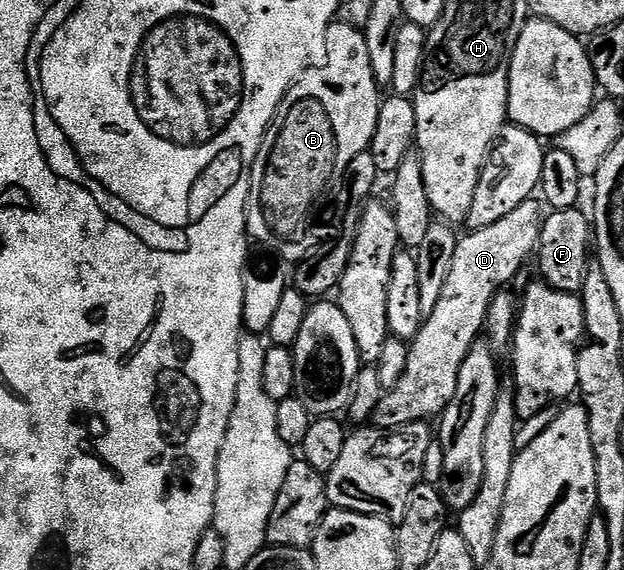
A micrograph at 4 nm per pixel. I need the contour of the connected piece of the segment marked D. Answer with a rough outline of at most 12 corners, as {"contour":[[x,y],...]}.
{"contour":[[520,202],[457,244],[375,428],[430,422],[495,292],[535,253],[543,205]]}

